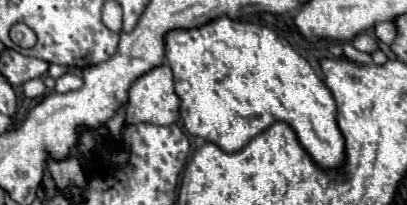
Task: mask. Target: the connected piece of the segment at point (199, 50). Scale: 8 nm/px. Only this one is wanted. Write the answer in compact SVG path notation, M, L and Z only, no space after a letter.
M221 16L201 28L171 30L165 38L167 62L175 76L175 92L181 98L181 121L188 134L217 144L223 152L239 152L251 138L273 122L285 122L297 134L299 144L323 170L339 170L345 162L345 138L337 126L337 110L331 90L315 74L311 64L275 30Z

